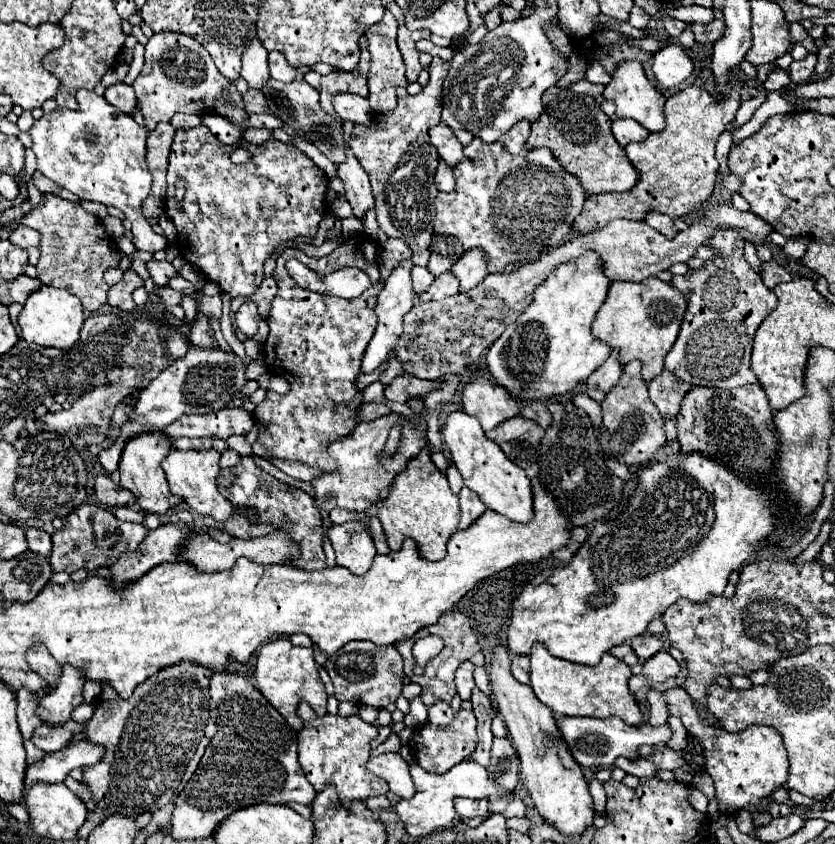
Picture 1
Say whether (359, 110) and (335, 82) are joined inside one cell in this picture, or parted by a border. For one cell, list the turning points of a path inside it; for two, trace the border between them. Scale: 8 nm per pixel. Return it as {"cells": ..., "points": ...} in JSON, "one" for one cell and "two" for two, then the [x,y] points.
{"cells":"two","points":[[336,116],[332,105],[334,95],[338,93],[353,93],[367,98]]}

